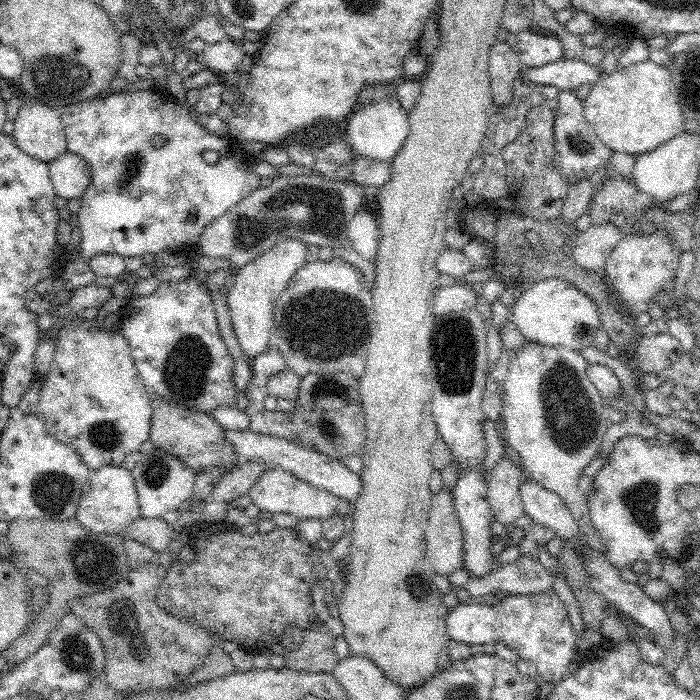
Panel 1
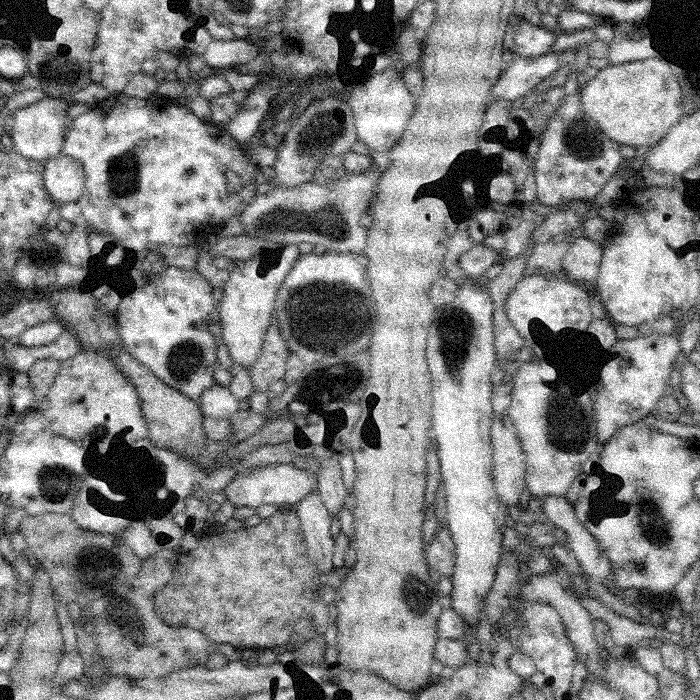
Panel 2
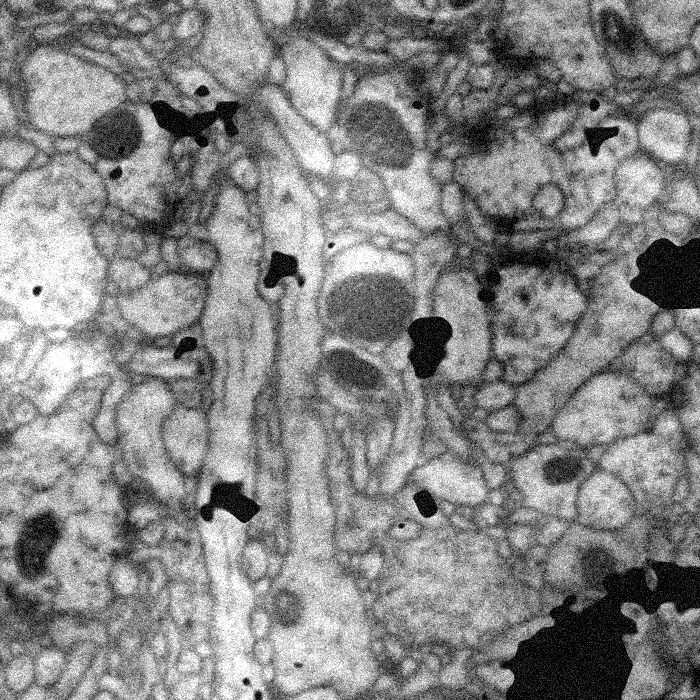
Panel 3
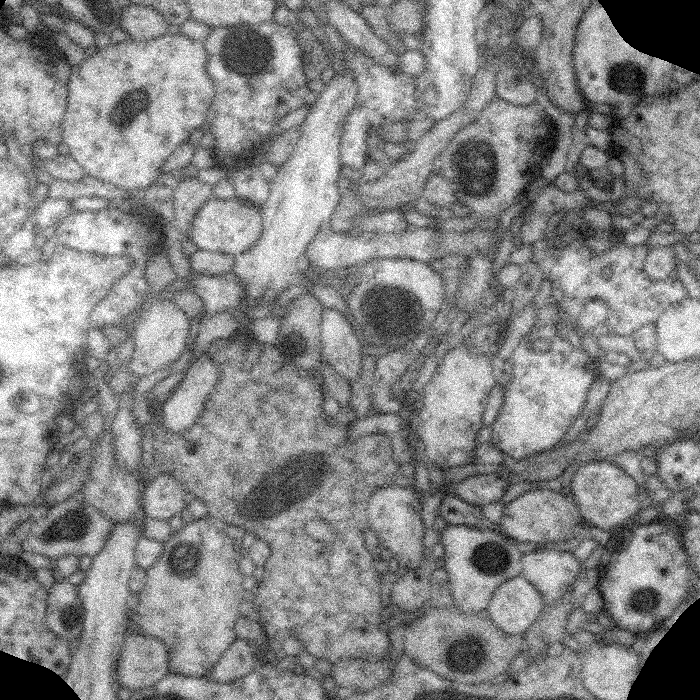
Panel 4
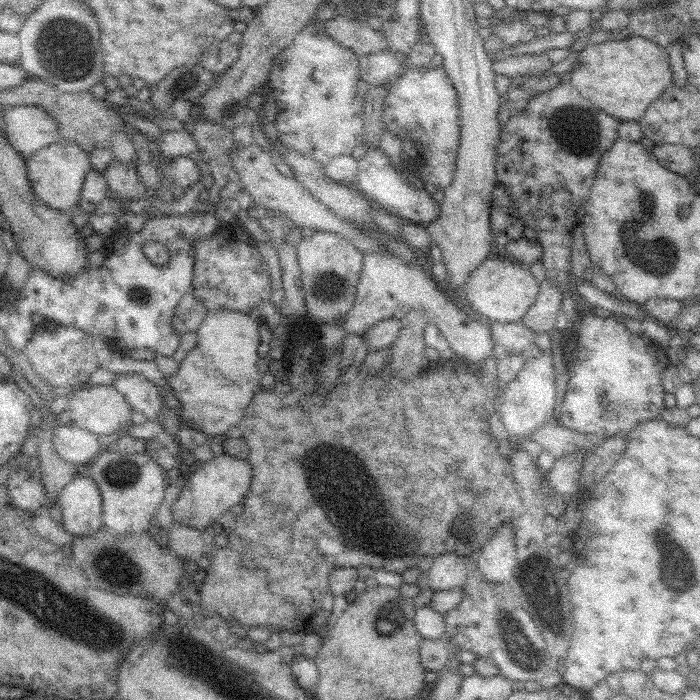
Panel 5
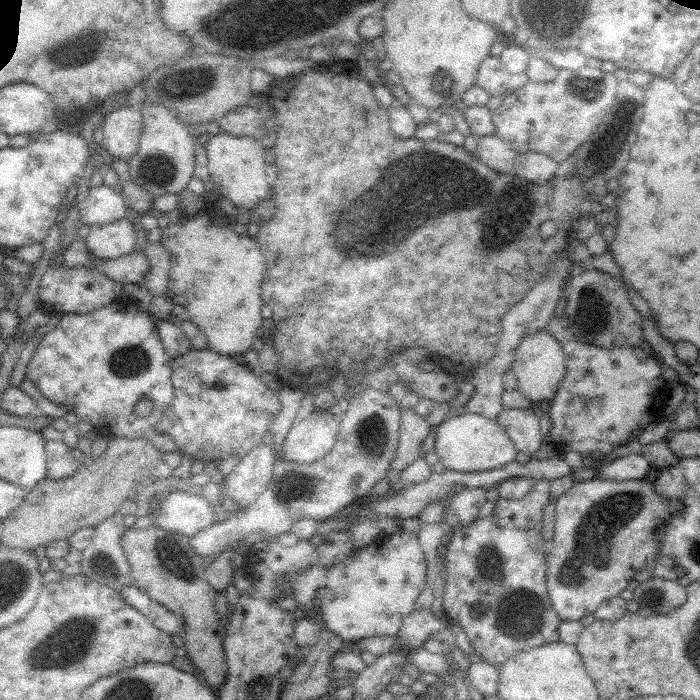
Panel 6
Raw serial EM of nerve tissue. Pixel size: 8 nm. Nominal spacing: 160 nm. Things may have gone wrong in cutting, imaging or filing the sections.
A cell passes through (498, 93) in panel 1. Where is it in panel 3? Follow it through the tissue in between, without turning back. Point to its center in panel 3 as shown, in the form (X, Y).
(206, 161)

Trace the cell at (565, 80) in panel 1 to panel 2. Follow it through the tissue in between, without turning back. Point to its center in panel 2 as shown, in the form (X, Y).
(523, 75)

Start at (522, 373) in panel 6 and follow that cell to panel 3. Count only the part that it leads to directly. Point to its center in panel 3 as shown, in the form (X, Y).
(186, 435)

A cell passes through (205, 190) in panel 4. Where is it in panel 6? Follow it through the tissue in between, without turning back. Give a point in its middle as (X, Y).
(521, 425)

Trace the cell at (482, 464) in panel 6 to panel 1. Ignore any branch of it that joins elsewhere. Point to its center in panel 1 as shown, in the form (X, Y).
(555, 314)

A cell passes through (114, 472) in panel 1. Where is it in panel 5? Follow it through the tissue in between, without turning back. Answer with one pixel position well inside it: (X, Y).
(80, 504)

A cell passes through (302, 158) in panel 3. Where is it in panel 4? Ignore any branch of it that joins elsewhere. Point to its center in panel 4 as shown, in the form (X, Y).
(348, 22)

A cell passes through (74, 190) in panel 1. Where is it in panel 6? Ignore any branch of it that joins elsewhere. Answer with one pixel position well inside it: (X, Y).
(19, 454)

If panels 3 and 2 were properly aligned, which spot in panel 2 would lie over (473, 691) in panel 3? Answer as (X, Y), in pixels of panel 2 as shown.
(226, 691)

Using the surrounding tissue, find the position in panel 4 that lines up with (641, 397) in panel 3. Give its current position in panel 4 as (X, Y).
(587, 526)

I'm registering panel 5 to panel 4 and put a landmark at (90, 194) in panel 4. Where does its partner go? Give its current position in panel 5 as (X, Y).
(652, 331)

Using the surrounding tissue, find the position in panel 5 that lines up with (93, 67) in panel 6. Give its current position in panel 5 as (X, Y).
(36, 569)

